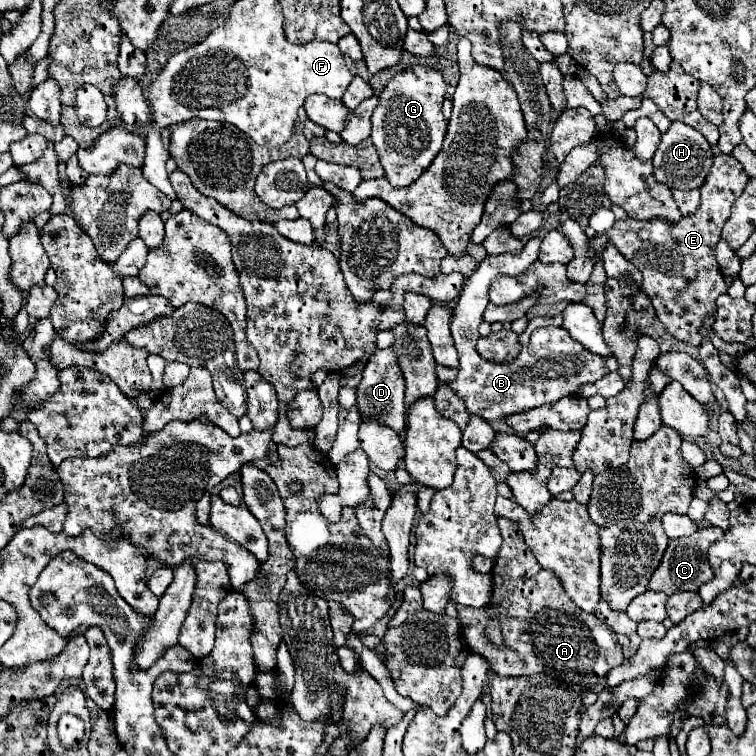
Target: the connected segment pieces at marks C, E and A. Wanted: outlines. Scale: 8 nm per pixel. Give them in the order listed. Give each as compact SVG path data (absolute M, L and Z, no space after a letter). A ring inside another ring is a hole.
M709 526L709 528L699 528L693 536L671 540L659 568L653 572L653 576L649 580L647 590L665 592L667 596L673 596L675 592L697 592L701 584L705 584L705 582L709 582L713 578L711 566L707 562L707 548L713 542L717 542L723 534L725 532L719 530L717 526Z
M719 154L713 158L713 166L701 186L701 206L697 212L681 216L679 222L667 222L663 218L653 220L617 220L617 226L609 234L599 234L591 238L591 258L593 250L601 252L605 240L611 240L617 250L643 274L643 290L651 298L657 318L663 322L665 330L683 342L693 346L701 344L701 328L707 316L715 314L715 300L719 294L727 292L725 276L715 260L715 244L721 238L721 228L731 214L731 204L741 196L749 182L747 172L741 162L733 156Z
M497 518L499 530L503 536L501 550L495 558L495 566L491 572L493 578L493 596L491 602L483 608L471 608L457 604L461 630L465 636L465 642L469 648L489 660L489 668L493 674L505 674L505 676L529 676L529 674L547 674L581 694L581 698L593 690L593 686L605 678L605 674L619 666L623 662L621 646L617 644L617 638L605 622L601 622L595 614L587 614L581 608L573 608L573 602L567 598L565 590L561 590L561 582L549 574L549 570L541 570L537 566L537 560L533 558L533 552L525 546L525 540L521 538L521 532L517 530L515 522L509 522L507 518ZM491 620L499 622L503 644L497 646L487 638L487 624Z

